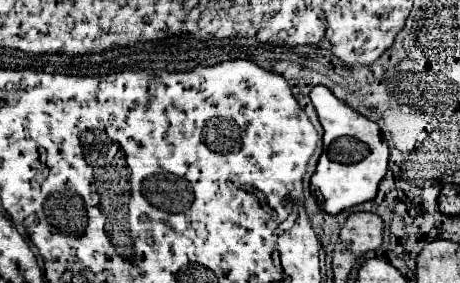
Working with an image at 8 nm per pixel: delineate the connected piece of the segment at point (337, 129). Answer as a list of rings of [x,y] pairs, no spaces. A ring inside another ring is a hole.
[[[324,85],[314,87],[310,99],[324,129],[324,151],[318,159],[318,167],[310,179],[310,185],[312,191],[320,195],[320,207],[326,213],[336,215],[352,205],[376,197],[378,183],[384,179],[388,169],[388,143],[376,123],[336,99]]]

